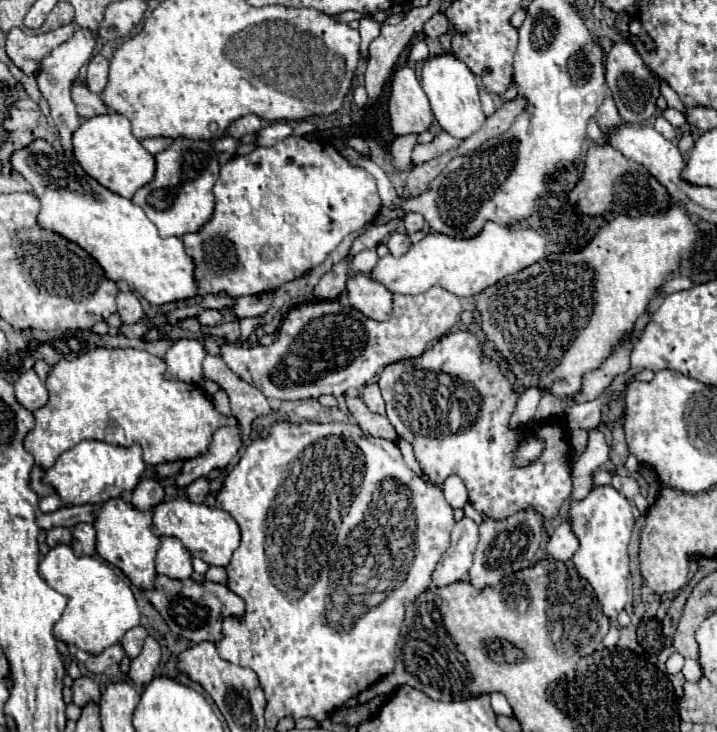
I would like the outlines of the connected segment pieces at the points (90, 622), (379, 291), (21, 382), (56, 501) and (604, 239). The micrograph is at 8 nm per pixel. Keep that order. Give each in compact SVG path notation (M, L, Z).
M58 545L40 561L40 575L54 591L68 597L60 621L54 625L54 635L68 645L76 645L90 655L100 655L140 623L140 611L128 581L102 559L76 557L70 545Z
M354 273L348 281L346 281L346 295L348 295L348 305L362 311L366 317L382 321L390 317L392 311L392 293L378 281L372 279L370 273Z
M34 369L24 371L18 381L14 383L14 395L18 399L18 403L22 407L26 407L28 411L36 411L42 405L46 405L48 401L48 391L44 387L44 383L38 379L38 375L34 373Z
M54 493L54 495L48 495L48 497L44 497L44 499L40 499L40 509L44 511L44 513L50 513L50 511L56 511L56 509L60 509L62 507L62 499Z
M670 203L652 215L628 217L610 213L586 247L574 253L546 255L542 261L514 275L506 275L474 295L480 327L496 353L508 361L510 371L522 387L542 387L542 393L554 395L560 401L574 399L582 393L584 375L598 369L622 341L636 333L638 317L648 311L650 301L660 297L662 285L678 271L680 261L692 255L698 237L700 229L678 203Z

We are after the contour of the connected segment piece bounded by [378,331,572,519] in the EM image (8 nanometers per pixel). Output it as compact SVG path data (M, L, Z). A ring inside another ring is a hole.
M448 333L432 349L424 351L422 357L386 365L380 373L378 385L382 389L386 413L392 427L414 447L414 455L424 475L438 485L444 483L446 477L458 475L466 483L466 489L470 493L468 501L486 517L504 519L526 507L534 507L544 517L556 517L562 503L570 497L570 445L566 431L562 431L562 427L558 427L556 421L542 423L538 427L538 435L546 439L546 451L540 455L540 459L524 469L514 467L512 457L518 443L516 431L508 427L508 417L518 401L518 393L512 389L508 379L500 375L496 363L482 359L480 343L472 333Z

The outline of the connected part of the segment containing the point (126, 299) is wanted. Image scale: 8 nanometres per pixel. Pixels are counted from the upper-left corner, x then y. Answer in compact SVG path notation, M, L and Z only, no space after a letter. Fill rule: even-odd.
M132 291L118 293L118 313L122 317L122 323L138 323L144 317L142 305Z

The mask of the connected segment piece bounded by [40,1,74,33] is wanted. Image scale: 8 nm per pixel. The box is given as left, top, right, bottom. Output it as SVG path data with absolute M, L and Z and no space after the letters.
M60 1L58 5L54 5L54 9L48 13L44 25L40 27L40 33L48 33L60 25L66 25L66 23L72 23L72 17L74 17L74 7L66 1Z

